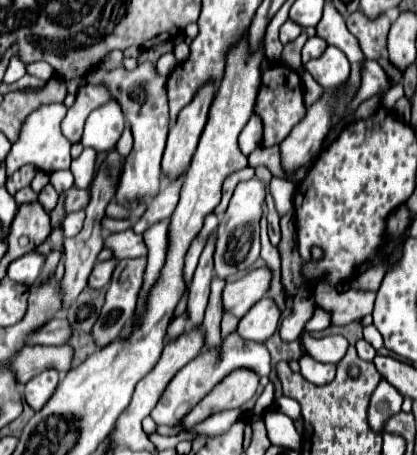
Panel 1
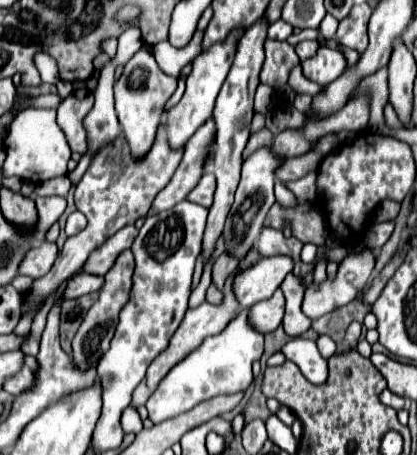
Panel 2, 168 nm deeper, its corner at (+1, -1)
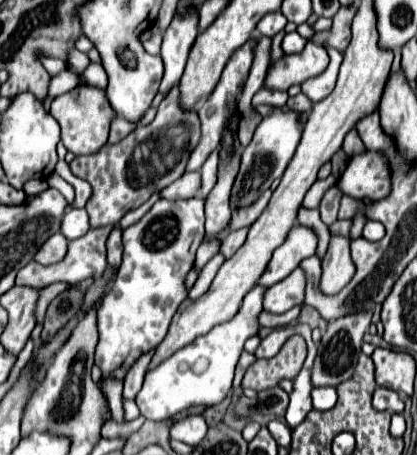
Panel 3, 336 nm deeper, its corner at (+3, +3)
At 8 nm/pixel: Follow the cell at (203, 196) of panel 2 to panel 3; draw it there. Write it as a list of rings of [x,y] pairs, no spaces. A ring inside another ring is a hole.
[[[197,171],[183,173],[175,183],[171,183],[165,189],[161,189],[159,191],[159,197],[161,199],[169,199],[169,201],[189,199],[189,197],[195,197],[197,195],[199,187],[201,187],[201,173],[197,173]]]

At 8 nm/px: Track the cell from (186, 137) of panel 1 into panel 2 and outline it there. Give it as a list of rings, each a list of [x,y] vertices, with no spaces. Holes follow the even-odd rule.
[[[233,31],[225,43],[217,43],[211,49],[207,49],[205,53],[201,53],[199,57],[195,57],[193,71],[187,77],[187,89],[185,89],[181,101],[167,111],[165,131],[167,131],[167,141],[169,141],[171,149],[175,149],[175,151],[183,149],[187,139],[191,139],[191,135],[213,115],[215,99],[217,99],[221,85],[223,85],[223,81],[231,69],[235,47],[237,47],[237,41],[241,35],[243,35],[243,31]]]

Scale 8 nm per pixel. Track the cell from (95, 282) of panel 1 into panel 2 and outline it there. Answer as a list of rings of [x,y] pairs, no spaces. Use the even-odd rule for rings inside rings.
[[[79,273],[67,281],[67,287],[63,291],[65,299],[77,299],[81,295],[99,291],[103,287],[103,277],[91,275],[91,273]]]

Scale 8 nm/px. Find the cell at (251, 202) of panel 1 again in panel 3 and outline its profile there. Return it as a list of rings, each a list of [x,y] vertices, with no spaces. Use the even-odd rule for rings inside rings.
[[[273,107],[273,111],[261,119],[251,143],[241,153],[241,171],[239,171],[239,175],[233,183],[233,191],[231,191],[233,207],[251,205],[263,191],[267,191],[271,187],[271,183],[277,177],[283,175],[283,171],[287,169],[287,165],[301,141],[301,131],[303,131],[303,125],[301,125],[299,113],[293,109],[283,111],[279,107]]]

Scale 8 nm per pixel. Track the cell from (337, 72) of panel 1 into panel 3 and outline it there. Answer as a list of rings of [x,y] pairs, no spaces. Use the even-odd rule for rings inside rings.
[[[307,41],[305,49],[295,55],[283,55],[279,61],[275,61],[265,77],[267,89],[279,89],[287,91],[291,85],[301,85],[305,79],[315,77],[325,71],[329,65],[329,55],[323,47]]]

